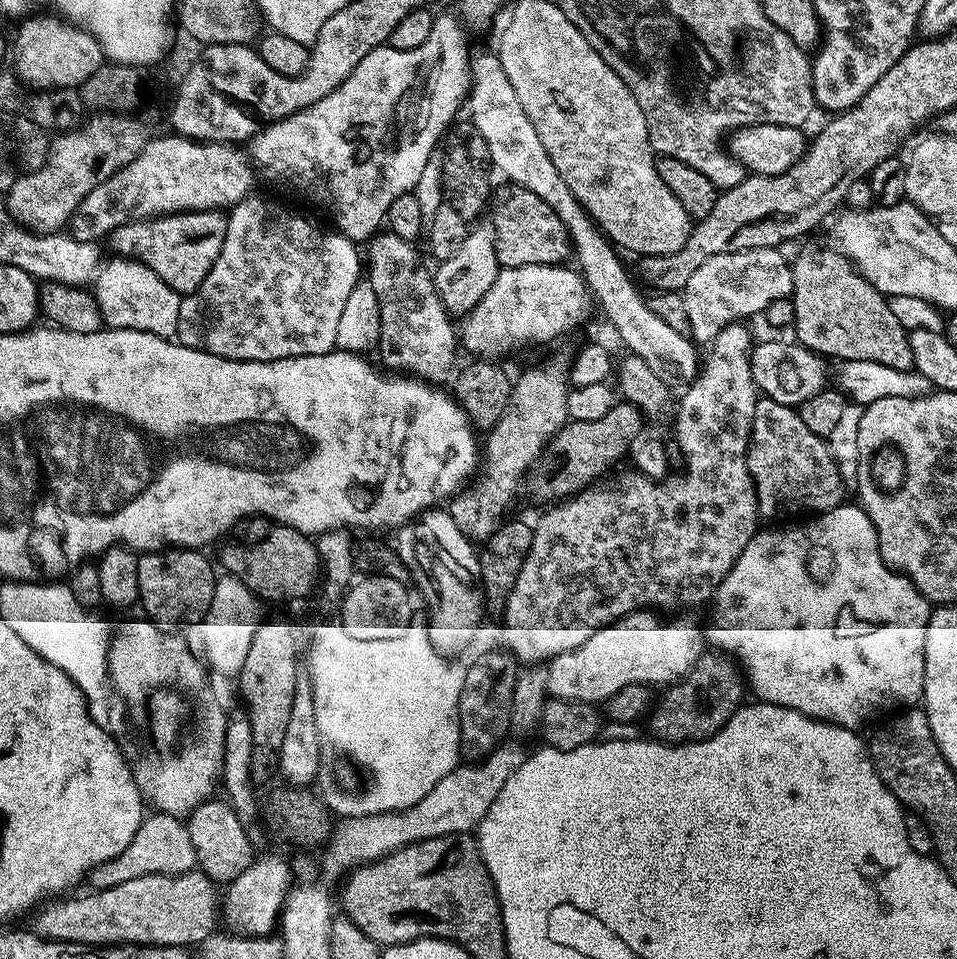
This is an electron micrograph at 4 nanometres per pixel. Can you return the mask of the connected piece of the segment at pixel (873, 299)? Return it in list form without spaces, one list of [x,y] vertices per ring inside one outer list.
[[[805,243],[801,252],[791,261],[793,274],[793,290],[790,299],[794,302],[796,315],[796,332],[799,343],[806,345],[812,352],[818,352],[825,358],[837,356],[837,361],[869,360],[882,362],[882,366],[896,364],[896,360],[904,360],[904,364],[914,364],[911,354],[909,333],[894,318],[894,310],[890,310],[884,293],[856,271],[856,265],[843,252],[832,248],[819,248],[816,244]]]

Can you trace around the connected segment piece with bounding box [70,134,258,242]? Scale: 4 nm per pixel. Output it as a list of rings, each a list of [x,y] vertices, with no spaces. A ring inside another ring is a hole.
[[[171,134],[149,139],[148,145],[134,158],[134,162],[118,170],[106,182],[94,186],[86,198],[76,207],[70,221],[70,232],[77,240],[99,241],[99,236],[107,237],[118,226],[132,220],[146,220],[154,216],[170,216],[173,212],[211,212],[228,210],[233,204],[242,202],[253,195],[252,188],[258,181],[258,173],[252,157],[243,147],[232,142],[201,142],[189,140],[187,136]]]

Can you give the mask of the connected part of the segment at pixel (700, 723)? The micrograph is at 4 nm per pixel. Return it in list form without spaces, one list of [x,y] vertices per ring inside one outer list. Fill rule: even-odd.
[[[705,651],[703,656],[696,659],[696,665],[675,684],[669,684],[659,693],[646,724],[652,727],[651,735],[657,741],[669,744],[693,744],[695,740],[709,740],[718,730],[728,725],[728,720],[745,703],[744,688],[746,692],[746,676],[741,665],[732,660],[724,652]]]

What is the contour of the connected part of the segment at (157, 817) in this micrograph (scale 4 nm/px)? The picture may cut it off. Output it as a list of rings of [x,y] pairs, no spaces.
[[[153,811],[145,815],[138,826],[138,834],[134,834],[134,842],[118,854],[118,858],[110,858],[110,862],[102,862],[88,873],[87,883],[92,883],[93,889],[104,889],[119,886],[132,878],[143,875],[182,875],[197,867],[196,850],[190,838],[187,823],[179,816],[170,816],[166,812]]]

